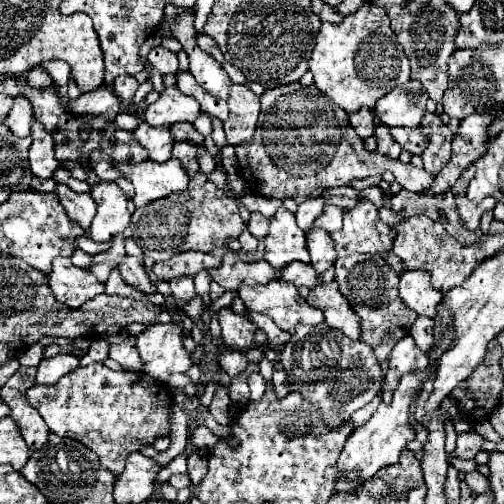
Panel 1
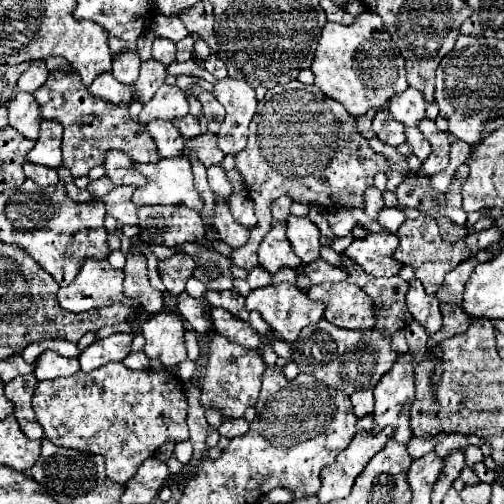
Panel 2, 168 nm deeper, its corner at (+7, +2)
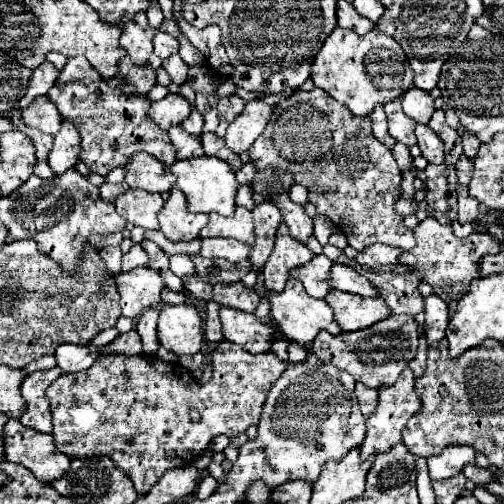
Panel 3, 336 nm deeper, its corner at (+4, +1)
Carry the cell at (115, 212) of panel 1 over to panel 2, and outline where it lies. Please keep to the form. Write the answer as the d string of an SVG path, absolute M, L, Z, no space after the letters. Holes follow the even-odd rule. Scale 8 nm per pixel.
M115 187L107 195L101 197L107 215L115 217L121 225L137 225L137 207L131 203L133 187Z

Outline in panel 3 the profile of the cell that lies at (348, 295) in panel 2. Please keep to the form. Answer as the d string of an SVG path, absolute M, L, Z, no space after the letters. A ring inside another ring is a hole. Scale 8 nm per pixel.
M332 290L324 298L332 308L336 322L342 326L344 332L354 332L368 328L384 318L388 318L392 312L388 310L388 304L384 298L360 298L358 294L348 294L342 290Z

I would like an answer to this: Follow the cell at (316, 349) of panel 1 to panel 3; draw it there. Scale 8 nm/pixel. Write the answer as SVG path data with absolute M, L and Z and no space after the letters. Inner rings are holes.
M400 314L380 320L370 328L338 336L332 336L322 330L310 344L310 352L314 352L320 360L324 360L324 364L334 364L340 370L350 372L356 382L362 382L368 388L380 388L380 386L392 386L398 380L400 372L416 356L420 334L422 334L420 324L414 318Z

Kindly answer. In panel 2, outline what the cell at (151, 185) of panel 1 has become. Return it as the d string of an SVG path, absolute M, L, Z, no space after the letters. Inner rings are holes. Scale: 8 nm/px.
M171 157L159 159L157 163L141 165L137 163L135 169L145 175L147 183L133 191L135 205L173 205L183 203L189 209L199 211L201 199L193 187L193 173L191 163L185 157Z

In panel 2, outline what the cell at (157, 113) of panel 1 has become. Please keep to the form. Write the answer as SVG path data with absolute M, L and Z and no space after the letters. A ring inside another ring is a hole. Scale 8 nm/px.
M163 85L153 99L143 107L141 115L139 115L139 123L147 123L153 119L177 119L177 117L185 117L189 113L189 103L187 103L187 95L185 91L181 91L179 87L171 87L171 85Z

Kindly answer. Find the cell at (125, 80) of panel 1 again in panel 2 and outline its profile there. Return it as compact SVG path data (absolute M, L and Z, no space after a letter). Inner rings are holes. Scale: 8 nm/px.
M121 53L119 57L115 57L113 61L113 77L125 85L133 85L139 77L139 67L141 67L141 61L139 61L139 55L137 53Z

